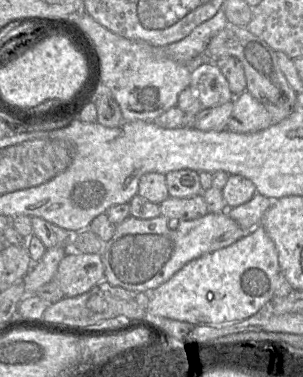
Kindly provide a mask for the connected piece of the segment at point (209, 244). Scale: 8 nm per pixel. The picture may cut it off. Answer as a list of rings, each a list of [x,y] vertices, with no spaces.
[[[227,211],[209,212],[197,219],[179,220],[176,224],[164,216],[138,219],[130,215],[116,225],[112,238],[103,244],[100,256],[104,279],[112,286],[150,294],[191,260],[225,248],[245,233]]]

